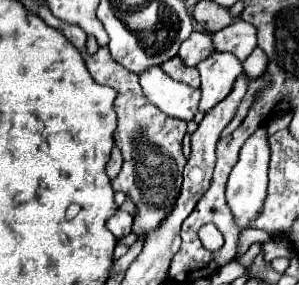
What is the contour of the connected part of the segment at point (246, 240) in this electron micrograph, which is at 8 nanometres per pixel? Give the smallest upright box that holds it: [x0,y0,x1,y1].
[236,229,270,259]

